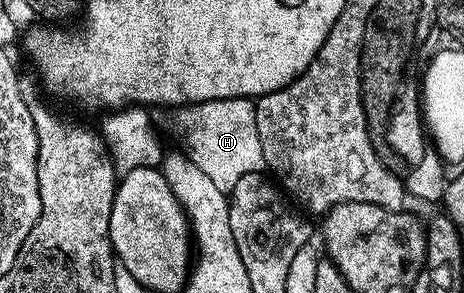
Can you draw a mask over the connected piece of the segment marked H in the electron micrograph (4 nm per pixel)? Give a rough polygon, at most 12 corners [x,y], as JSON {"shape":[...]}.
{"shape":[[249,98],[175,113],[186,155],[230,195],[266,167]]}

